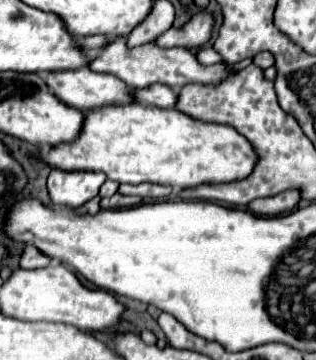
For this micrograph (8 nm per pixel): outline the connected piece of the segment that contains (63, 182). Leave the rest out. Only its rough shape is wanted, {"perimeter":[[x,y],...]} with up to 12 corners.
{"perimeter":[[53,169],[47,189],[55,205],[77,209],[107,177]]}

